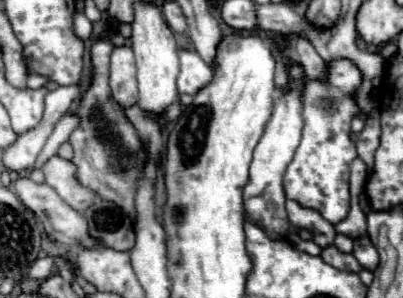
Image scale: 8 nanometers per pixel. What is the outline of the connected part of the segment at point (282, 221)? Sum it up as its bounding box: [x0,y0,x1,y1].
[244,65,304,237]

